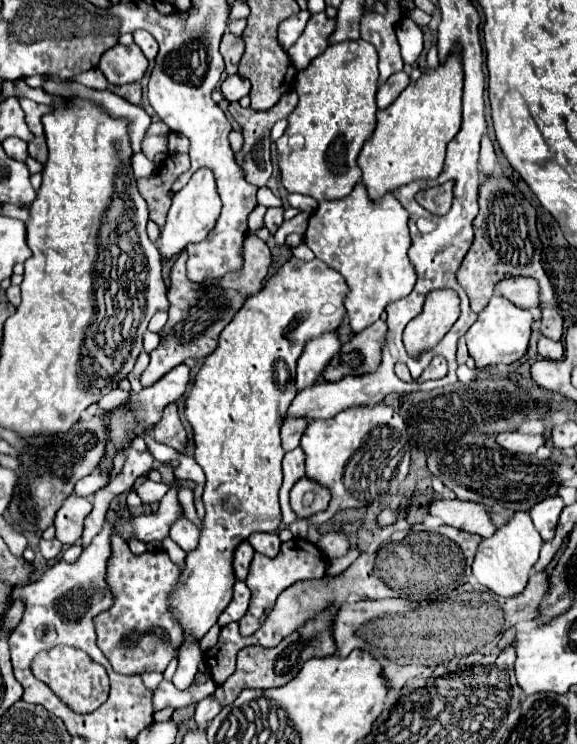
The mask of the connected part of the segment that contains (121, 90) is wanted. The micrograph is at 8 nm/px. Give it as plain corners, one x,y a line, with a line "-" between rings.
133,82
133,84
125,84
125,86
109,86
111,92
115,92
117,96
129,100
131,104
141,104
141,84

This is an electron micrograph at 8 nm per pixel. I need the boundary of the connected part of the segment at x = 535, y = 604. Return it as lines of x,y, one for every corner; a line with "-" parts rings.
533,572
525,592
517,598
501,598
485,588
463,586
431,604
417,604
403,598
343,604
335,614
333,638
341,656
347,656
355,648
371,652
383,664
391,688
401,690
405,682
423,676
429,666
469,656
485,646
495,646
501,634
519,620
535,620
539,616
539,604
549,592
549,578
549,572

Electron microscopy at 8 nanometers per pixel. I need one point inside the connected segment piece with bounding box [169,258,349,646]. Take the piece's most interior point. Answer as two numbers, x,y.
238,401

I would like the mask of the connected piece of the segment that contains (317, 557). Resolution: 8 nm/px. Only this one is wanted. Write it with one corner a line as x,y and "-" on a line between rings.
293,538
289,542
281,544
281,552
275,558
267,558
263,554
255,554
253,562
251,562
251,570
247,576
247,586
251,590
251,604
247,614
243,616
243,620
239,620
239,632
243,636
253,634
267,618
267,614
271,612
277,596
289,588
291,584
299,582
299,580
313,580
313,578
323,578
325,576
325,568
327,568
327,558
323,556
323,552
319,552
319,548
315,548
311,542
303,540
303,538

